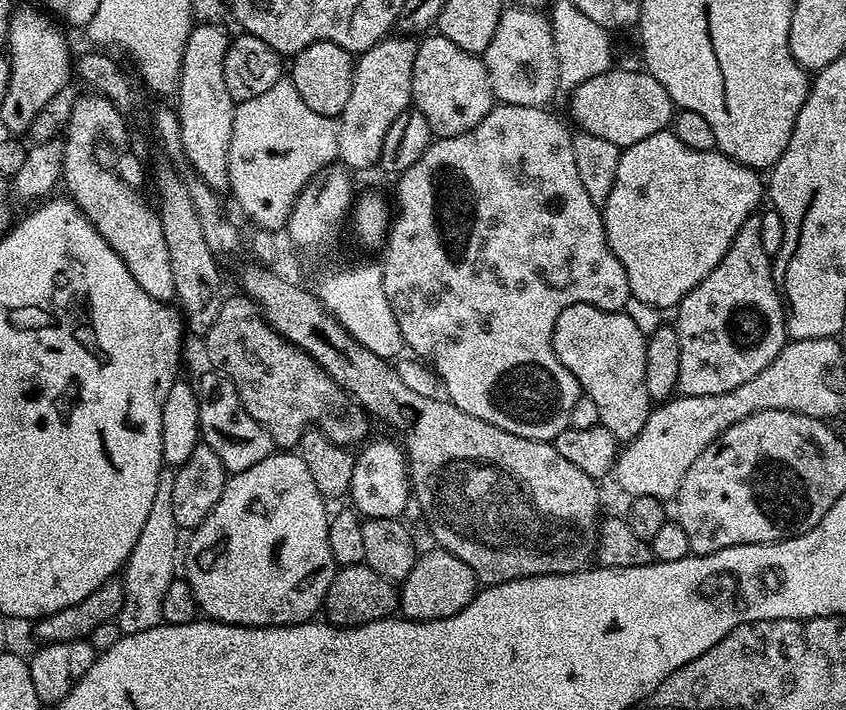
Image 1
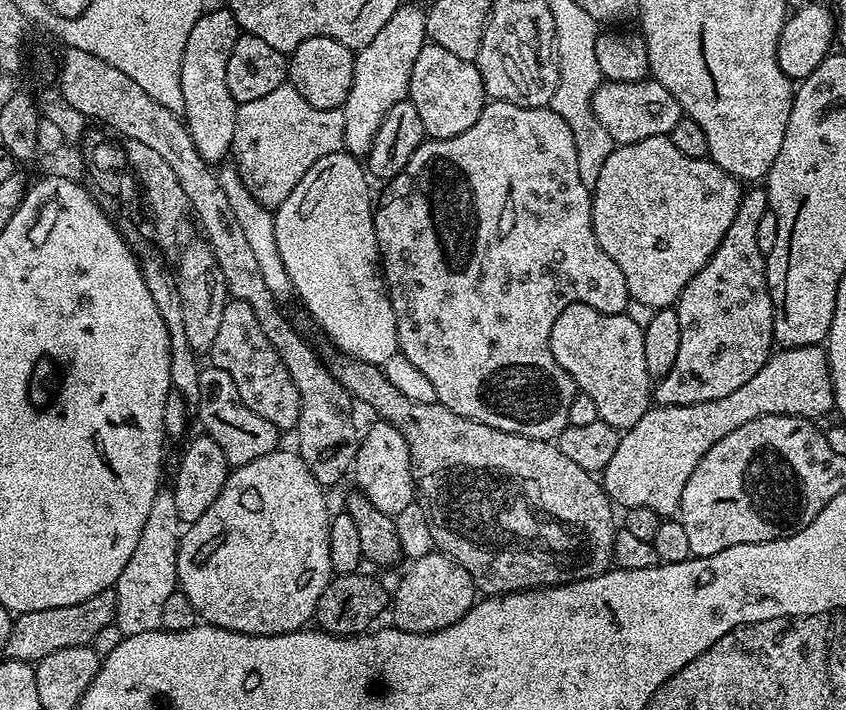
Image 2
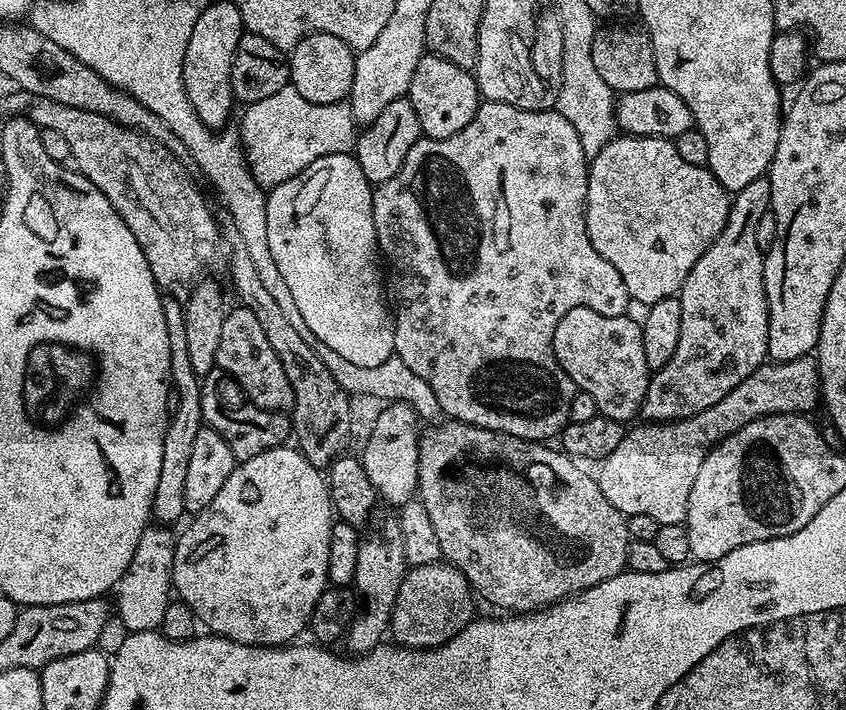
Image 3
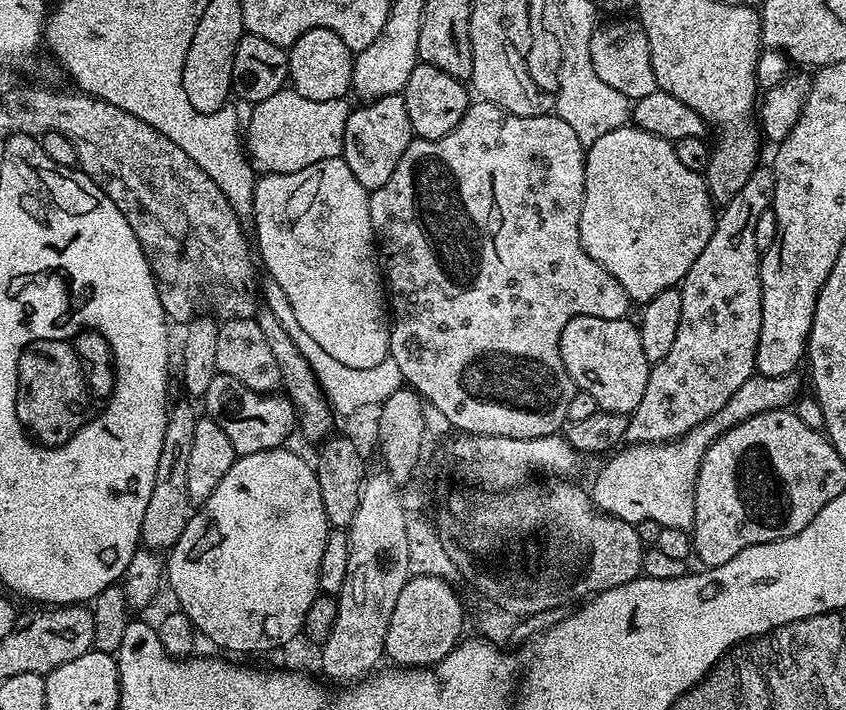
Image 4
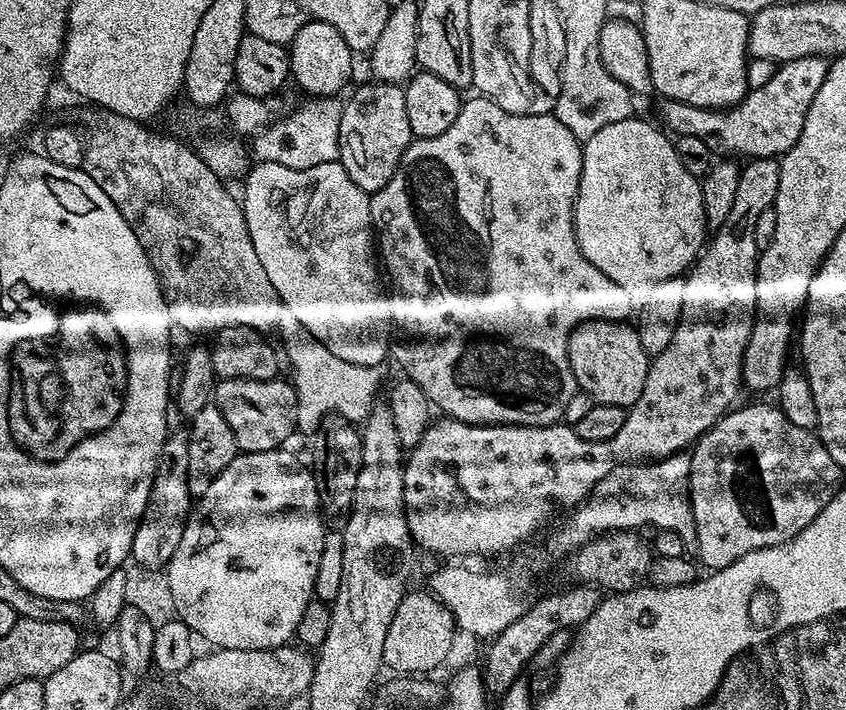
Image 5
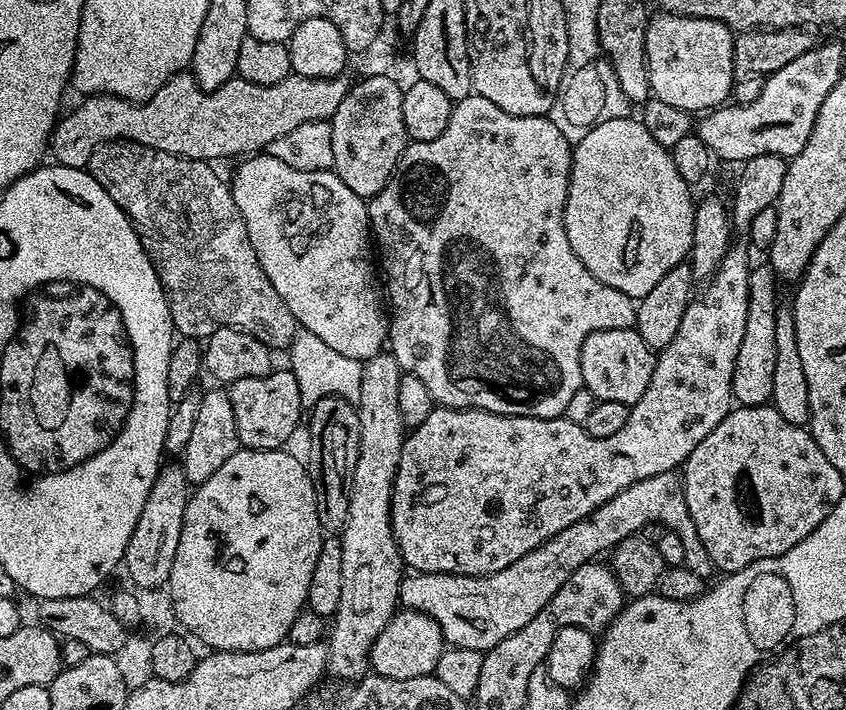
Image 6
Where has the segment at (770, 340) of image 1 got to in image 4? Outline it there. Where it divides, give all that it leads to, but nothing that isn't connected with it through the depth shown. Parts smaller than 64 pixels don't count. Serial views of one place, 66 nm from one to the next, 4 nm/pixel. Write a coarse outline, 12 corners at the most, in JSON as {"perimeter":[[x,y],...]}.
{"perimeter":[[758,166],[679,285],[682,322],[631,443],[706,422],[756,372]]}

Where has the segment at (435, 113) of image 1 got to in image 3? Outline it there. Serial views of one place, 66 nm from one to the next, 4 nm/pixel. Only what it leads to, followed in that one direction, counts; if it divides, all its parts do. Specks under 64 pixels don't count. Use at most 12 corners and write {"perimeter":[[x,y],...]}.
{"perimeter":[[425,54],[406,98],[430,140],[470,126],[476,77]]}

